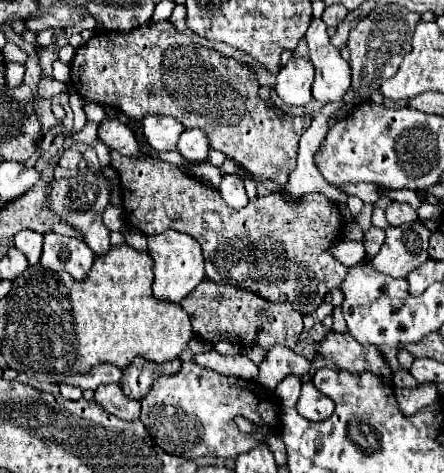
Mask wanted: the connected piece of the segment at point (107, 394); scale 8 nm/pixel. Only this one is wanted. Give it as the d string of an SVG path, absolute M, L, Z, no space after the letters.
M106 384L100 386L94 394L94 400L100 402L106 412L122 418L122 420L136 420L140 416L140 402L138 400L130 400L124 392L120 384Z

